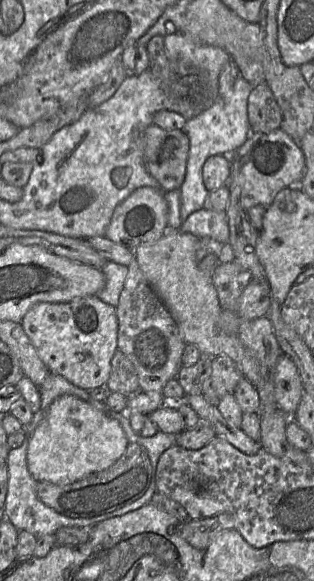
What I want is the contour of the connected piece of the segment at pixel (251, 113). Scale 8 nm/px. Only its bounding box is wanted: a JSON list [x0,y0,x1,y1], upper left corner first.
[248,82,281,133]

